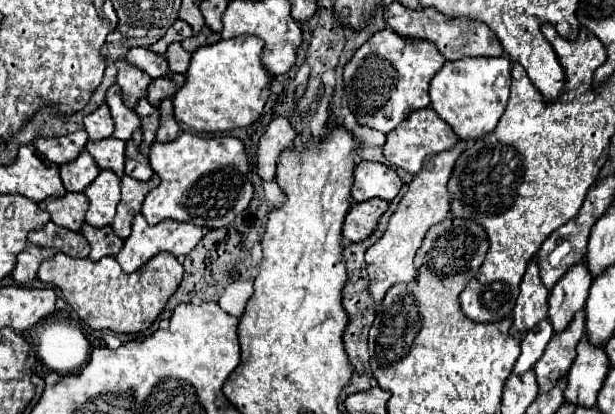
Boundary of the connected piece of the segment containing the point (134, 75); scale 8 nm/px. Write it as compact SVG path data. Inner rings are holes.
M117 61L115 63L119 73L117 73L117 85L121 87L123 93L123 103L131 109L137 107L137 101L143 99L147 95L147 87L153 81L151 77L147 77L145 71L141 71L135 65L129 65L127 61Z

